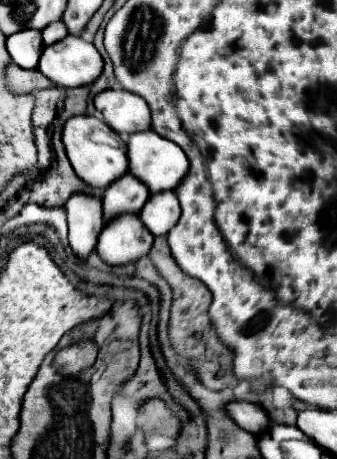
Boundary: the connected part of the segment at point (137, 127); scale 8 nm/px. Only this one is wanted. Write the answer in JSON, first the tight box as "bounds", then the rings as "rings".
{"bounds":[94,90,150,134],"rings":[[[102,90],[94,98],[96,110],[104,122],[118,134],[132,134],[150,130],[150,108],[144,98],[128,90]]]}

